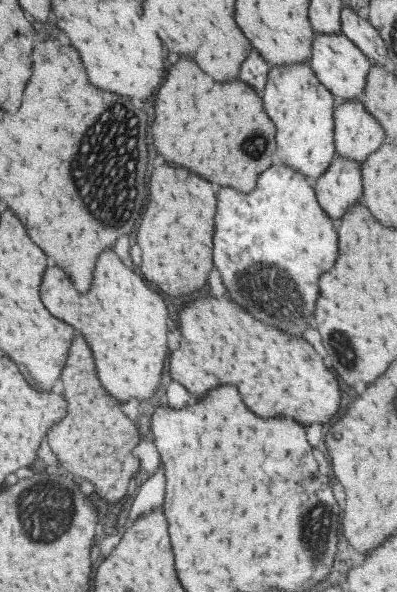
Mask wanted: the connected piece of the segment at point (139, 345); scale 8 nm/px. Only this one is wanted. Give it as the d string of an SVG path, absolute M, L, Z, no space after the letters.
M104 251L98 261L96 261L96 271L94 271L94 281L90 293L82 295L74 289L72 281L68 275L64 275L58 267L48 267L44 273L44 281L40 287L40 297L44 297L44 307L58 319L66 321L74 329L78 329L86 343L90 345L96 361L96 375L102 383L102 387L114 395L120 403L128 403L130 399L140 399L146 401L155 396L156 387L162 379L162 369L164 361L168 355L168 311L162 301L162 297L154 291L148 289L146 281L142 277L136 277L132 269L124 267L122 261L116 257L114 251Z

